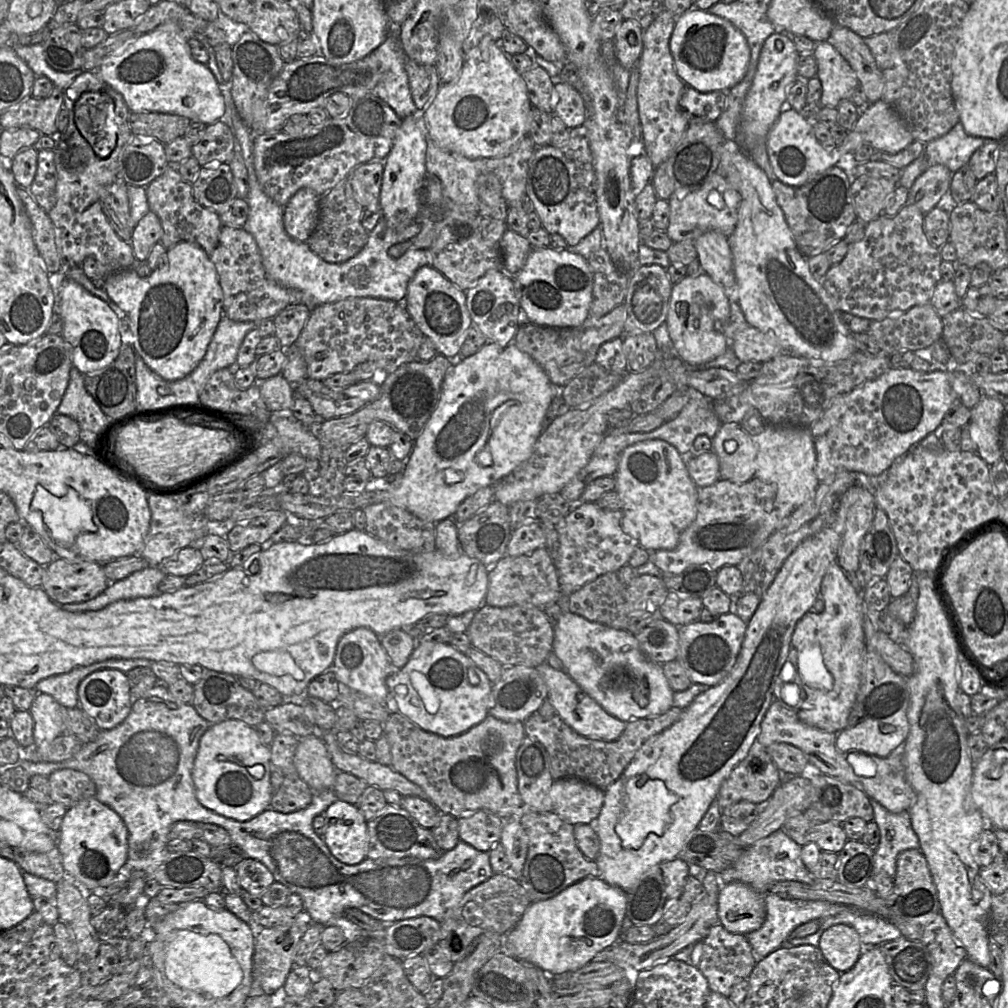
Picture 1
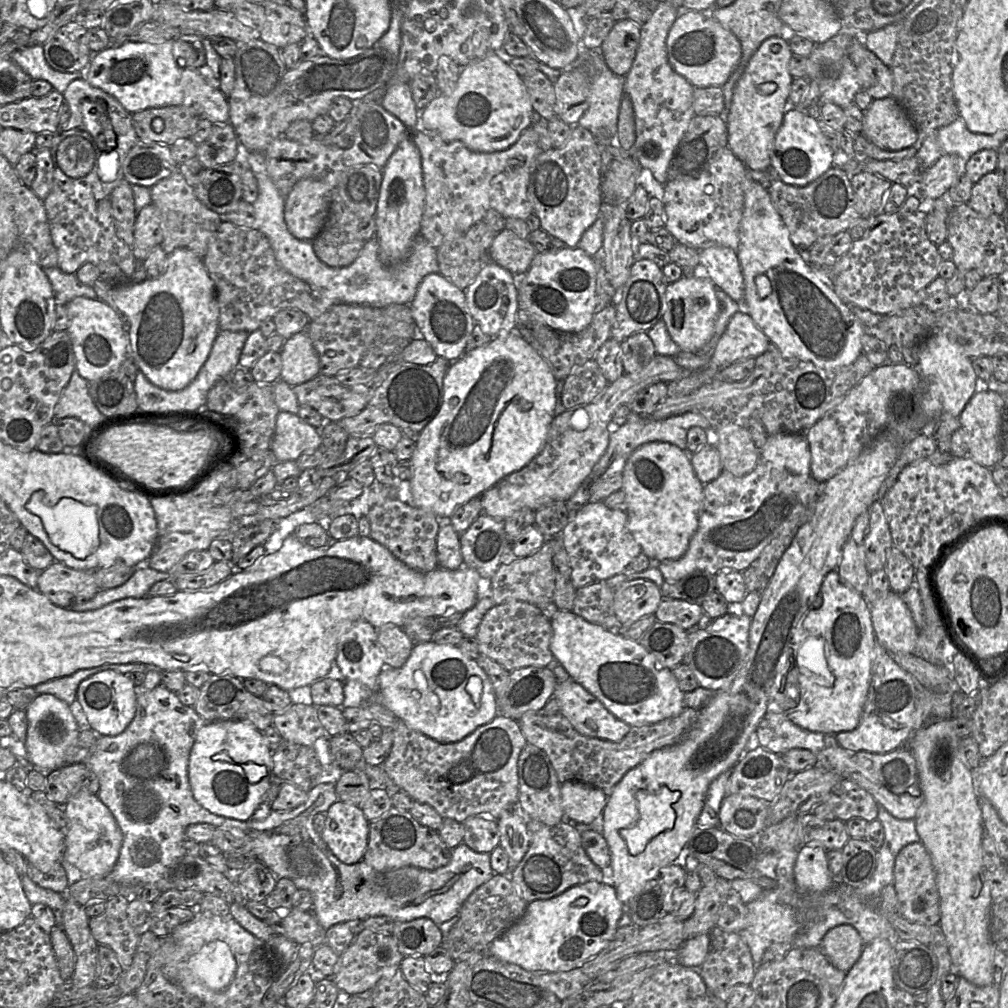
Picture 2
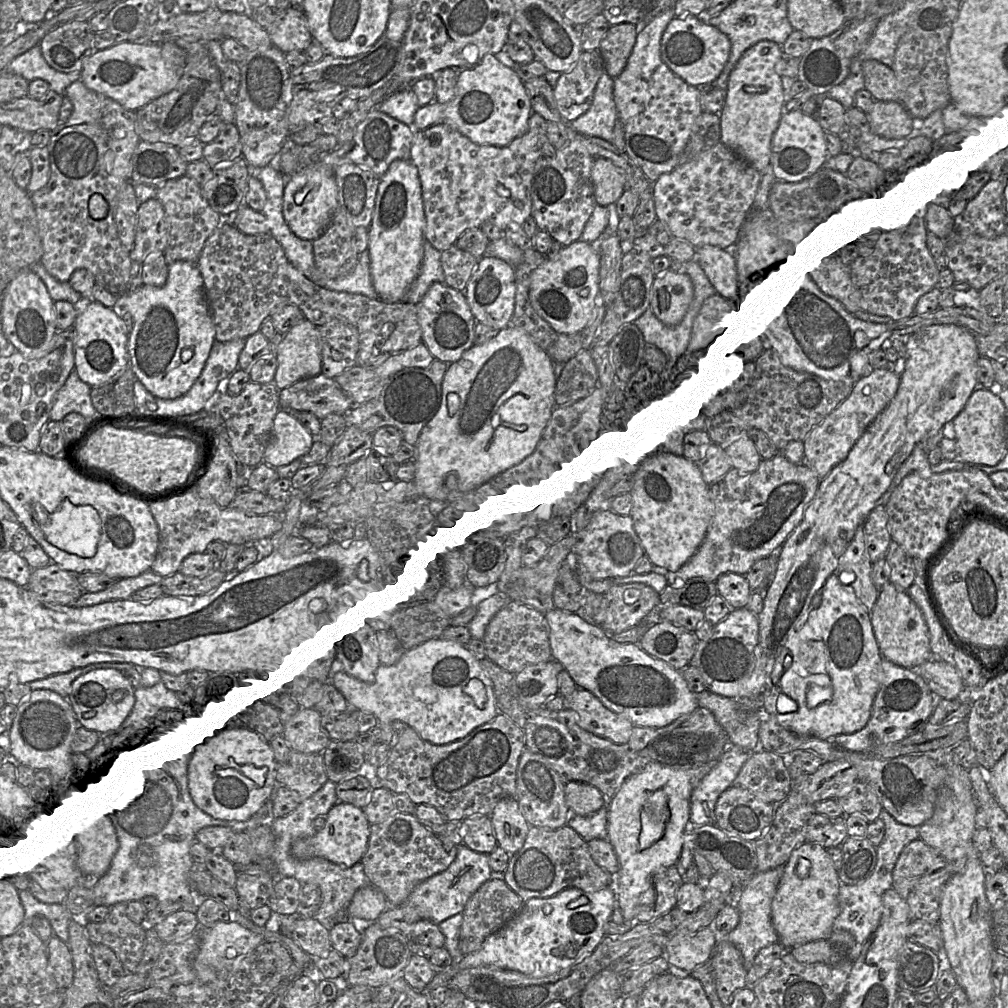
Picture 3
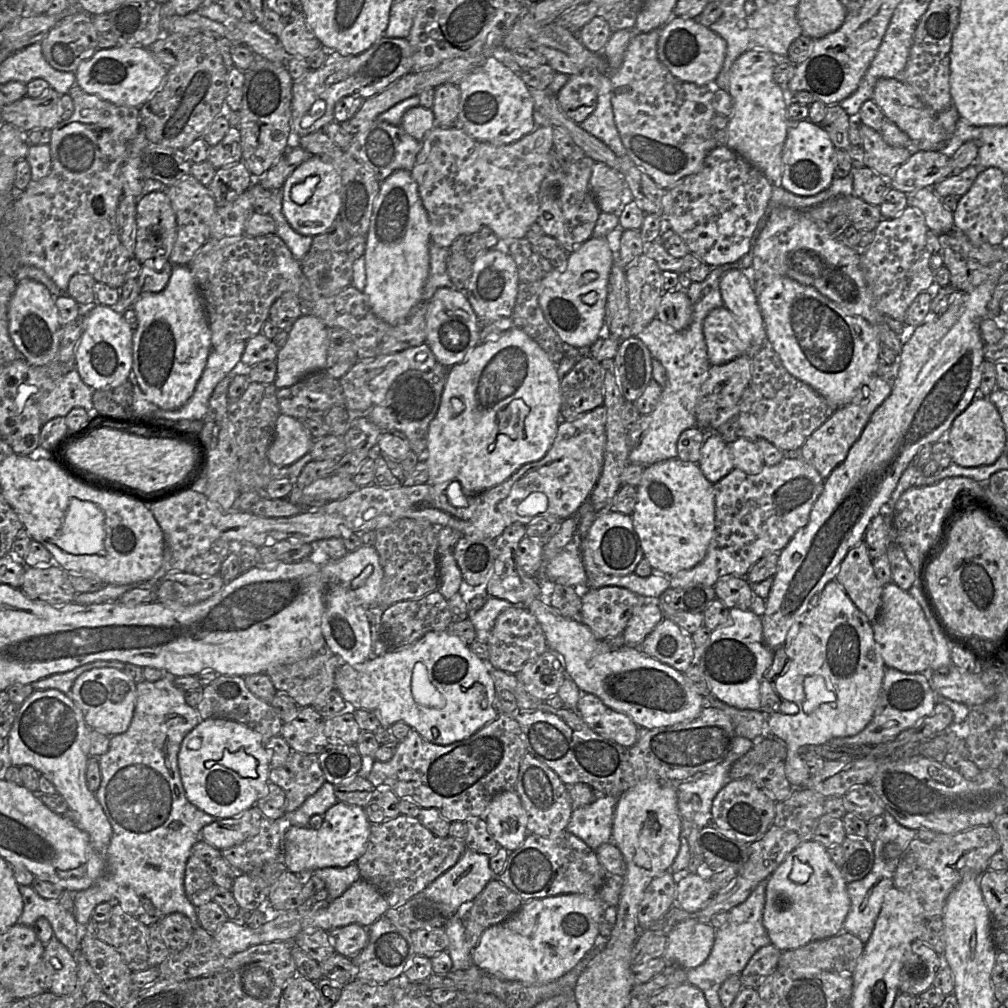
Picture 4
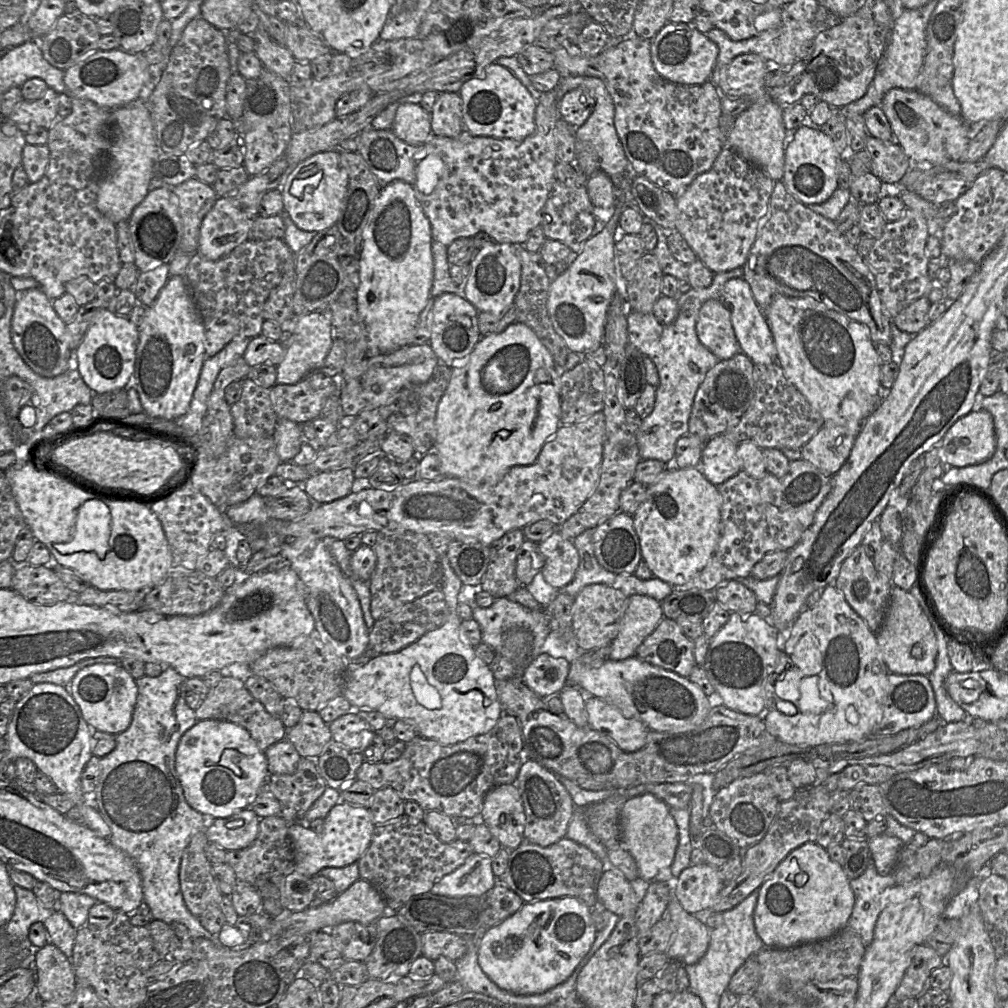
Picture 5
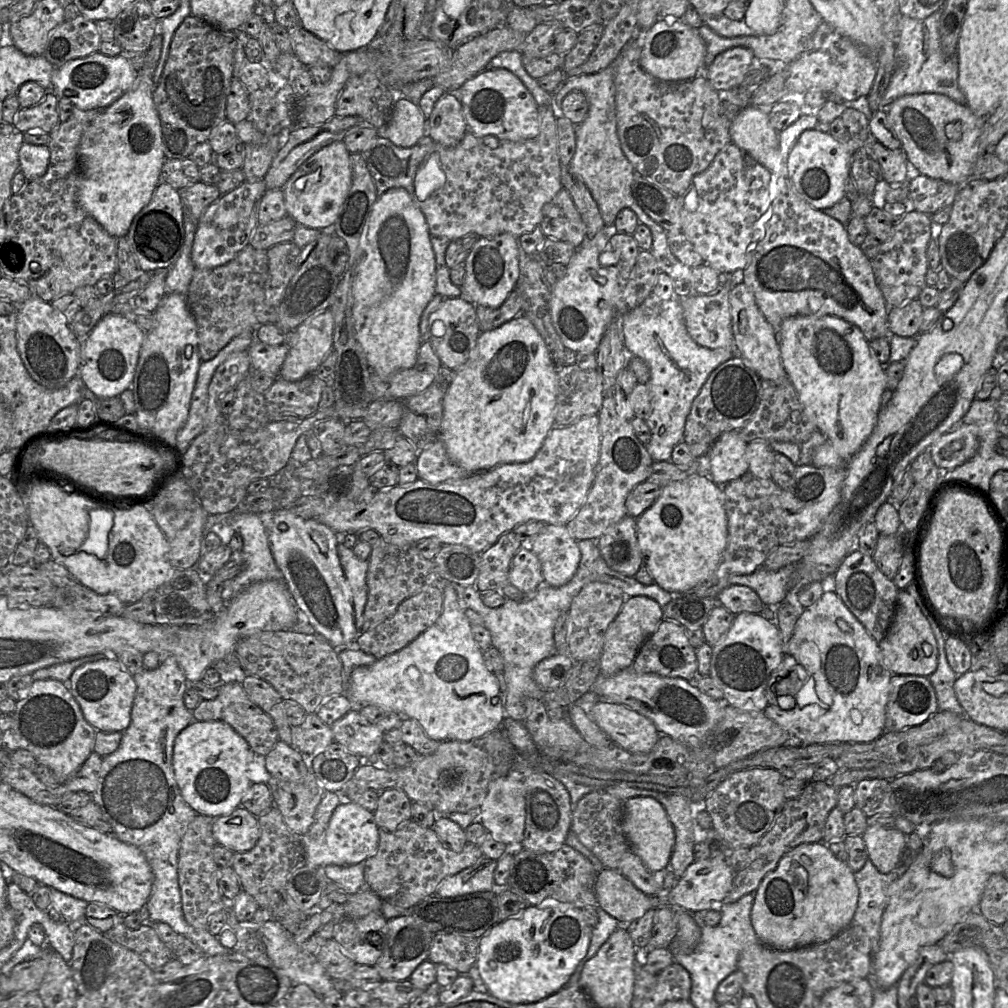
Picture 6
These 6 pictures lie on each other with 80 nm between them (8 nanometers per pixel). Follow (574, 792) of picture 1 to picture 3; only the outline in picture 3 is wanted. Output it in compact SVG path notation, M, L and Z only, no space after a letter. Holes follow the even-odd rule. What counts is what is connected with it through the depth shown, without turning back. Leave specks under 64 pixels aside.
M571 781L565 784L565 800L571 815L589 816L607 804L607 798L588 783Z

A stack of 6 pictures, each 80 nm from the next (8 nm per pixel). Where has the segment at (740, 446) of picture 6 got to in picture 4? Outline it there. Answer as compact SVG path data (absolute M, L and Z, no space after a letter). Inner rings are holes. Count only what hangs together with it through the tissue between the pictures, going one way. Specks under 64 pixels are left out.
M707 435L698 466L710 483L720 481L735 468L729 445L718 436Z

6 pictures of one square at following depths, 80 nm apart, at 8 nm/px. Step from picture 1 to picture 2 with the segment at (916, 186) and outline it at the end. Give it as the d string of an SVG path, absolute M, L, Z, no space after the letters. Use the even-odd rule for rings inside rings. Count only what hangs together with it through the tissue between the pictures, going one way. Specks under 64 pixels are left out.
M943 154L935 164L923 172L918 191L924 198L935 200L946 193L958 176L958 159L955 155Z

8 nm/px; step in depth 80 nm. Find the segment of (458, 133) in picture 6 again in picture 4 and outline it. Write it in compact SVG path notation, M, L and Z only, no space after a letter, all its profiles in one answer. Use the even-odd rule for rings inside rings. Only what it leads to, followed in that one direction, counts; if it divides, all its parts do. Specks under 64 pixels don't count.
M445 83L434 90L434 102L432 112L435 124L441 128L459 126L460 91L457 85Z

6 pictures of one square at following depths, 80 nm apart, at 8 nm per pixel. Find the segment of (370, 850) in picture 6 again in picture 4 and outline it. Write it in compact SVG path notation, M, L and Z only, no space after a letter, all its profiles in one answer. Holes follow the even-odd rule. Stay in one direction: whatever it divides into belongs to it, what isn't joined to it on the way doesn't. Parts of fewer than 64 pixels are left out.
M337 801L323 815L319 829L290 826L284 836L284 864L289 872L301 876L311 875L319 868L347 867L366 852L372 824L365 808Z

